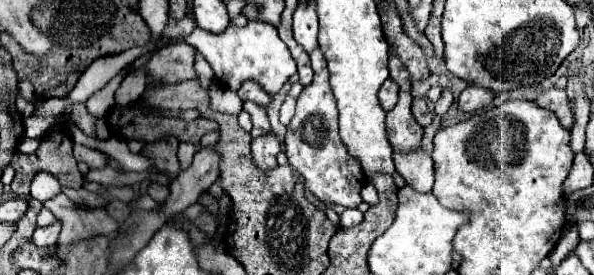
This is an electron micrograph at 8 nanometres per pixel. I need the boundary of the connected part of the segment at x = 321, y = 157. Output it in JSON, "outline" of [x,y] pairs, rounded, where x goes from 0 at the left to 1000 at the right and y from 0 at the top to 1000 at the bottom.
{"outline":[[[539,178],[522,193],[529,287],[508,324],[498,367],[498,411],[481,484],[481,571],[485,593],[512,644],[512,680],[522,687],[545,745],[566,738],[576,753],[603,753],[609,738],[606,687],[616,673],[616,636],[603,615],[599,585],[589,578],[572,491],[569,491],[569,396],[559,324],[552,309],[552,251]]]}

